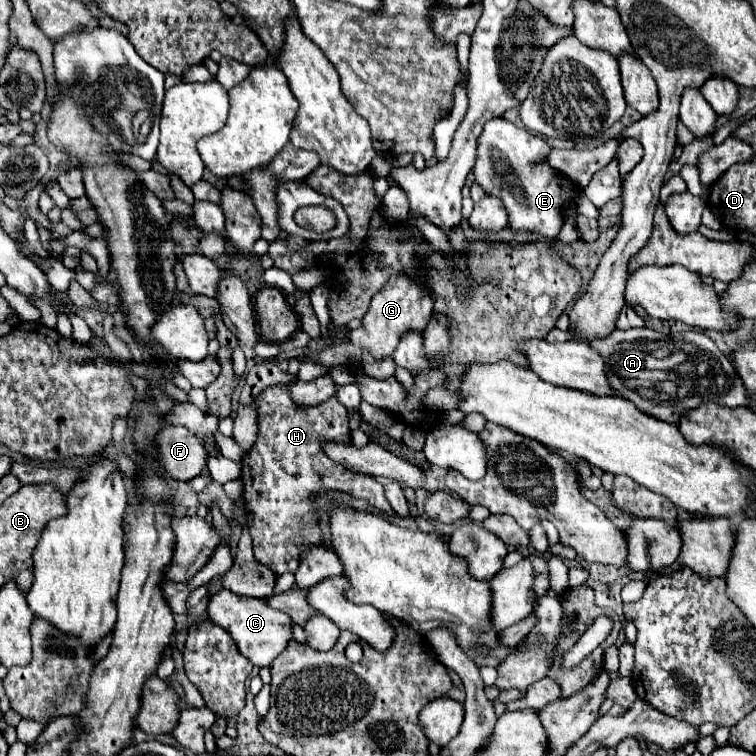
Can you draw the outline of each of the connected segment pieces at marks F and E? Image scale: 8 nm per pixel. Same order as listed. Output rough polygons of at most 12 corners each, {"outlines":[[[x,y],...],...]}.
{"outlines":[[[183,425],[157,439],[159,463],[179,481],[207,465],[203,441]],[[497,117],[473,173],[515,233],[555,239],[581,187],[551,145]]]}

